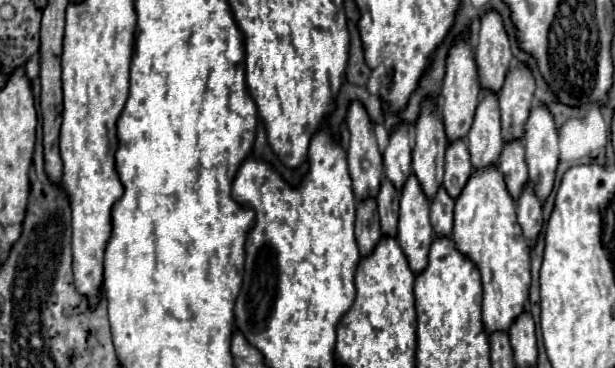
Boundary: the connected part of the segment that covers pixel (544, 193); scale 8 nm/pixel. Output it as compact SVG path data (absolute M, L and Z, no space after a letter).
M536 106L530 112L524 134L528 176L540 202L546 202L558 168L558 130L552 114L544 106Z

